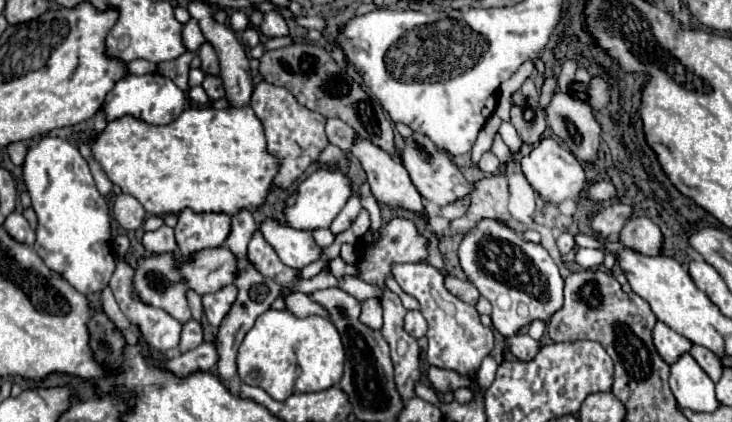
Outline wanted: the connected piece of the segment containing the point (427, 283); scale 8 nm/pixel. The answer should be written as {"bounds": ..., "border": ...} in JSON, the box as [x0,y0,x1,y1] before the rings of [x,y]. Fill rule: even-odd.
{"bounds":[392,263,494,379],"border":[[[430,263],[394,265],[392,273],[394,273],[394,279],[398,281],[398,285],[402,287],[402,291],[418,299],[420,311],[428,321],[426,363],[434,365],[434,367],[456,371],[462,377],[476,379],[476,371],[478,371],[482,359],[494,347],[492,329],[484,327],[480,323],[476,307],[454,297],[444,285],[444,275],[438,269],[434,269]]]}

